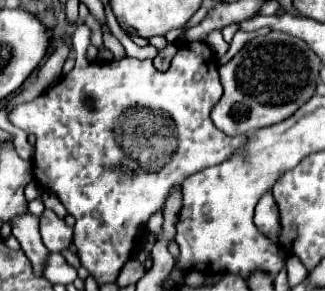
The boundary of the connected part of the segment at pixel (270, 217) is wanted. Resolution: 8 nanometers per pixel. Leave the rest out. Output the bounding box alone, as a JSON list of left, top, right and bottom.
[254,193,280,243]

